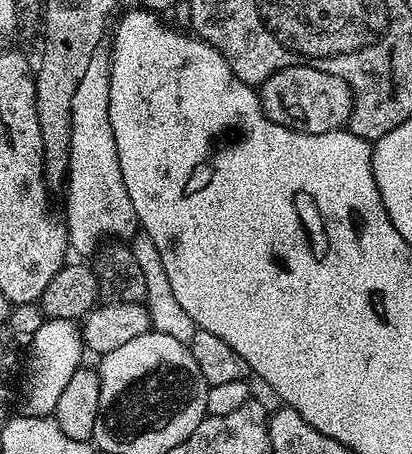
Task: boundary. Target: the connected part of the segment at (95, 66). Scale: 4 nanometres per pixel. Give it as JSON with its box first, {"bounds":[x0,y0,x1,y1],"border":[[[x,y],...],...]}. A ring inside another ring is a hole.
{"bounds":[63,54,139,258],"border":[[[98,54],[94,56],[93,61],[87,65],[87,71],[84,77],[80,79],[79,88],[75,92],[75,96],[71,101],[71,142],[70,142],[70,164],[68,176],[63,185],[65,192],[65,216],[63,212],[63,223],[65,231],[69,233],[69,246],[74,253],[78,252],[78,257],[89,258],[96,253],[102,243],[110,238],[126,238],[132,237],[138,231],[139,225],[137,215],[135,214],[135,206],[131,206],[131,197],[127,194],[127,186],[123,186],[123,170],[119,170],[119,150],[115,150],[115,134],[111,130],[111,118],[109,117],[109,66],[111,60],[108,55]]]}

